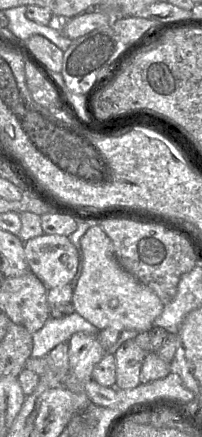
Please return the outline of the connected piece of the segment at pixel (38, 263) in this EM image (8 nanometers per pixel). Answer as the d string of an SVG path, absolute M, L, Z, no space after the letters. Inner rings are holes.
M43 233L24 243L30 271L48 289L70 284L78 265L78 251L69 237Z

